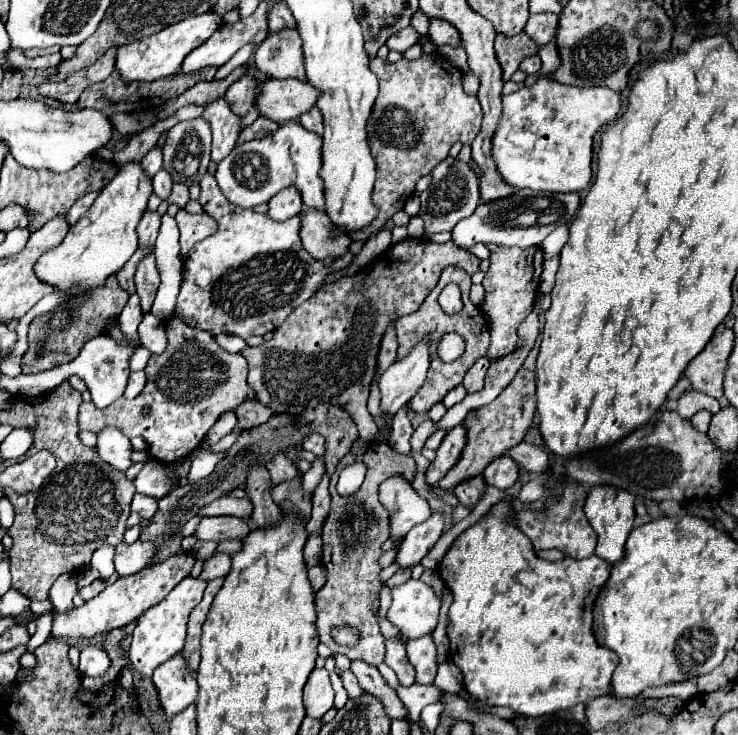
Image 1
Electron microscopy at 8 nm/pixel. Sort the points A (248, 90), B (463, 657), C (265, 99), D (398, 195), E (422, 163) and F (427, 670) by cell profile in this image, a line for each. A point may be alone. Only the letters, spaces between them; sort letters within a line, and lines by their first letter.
A
B
C
D E
F

